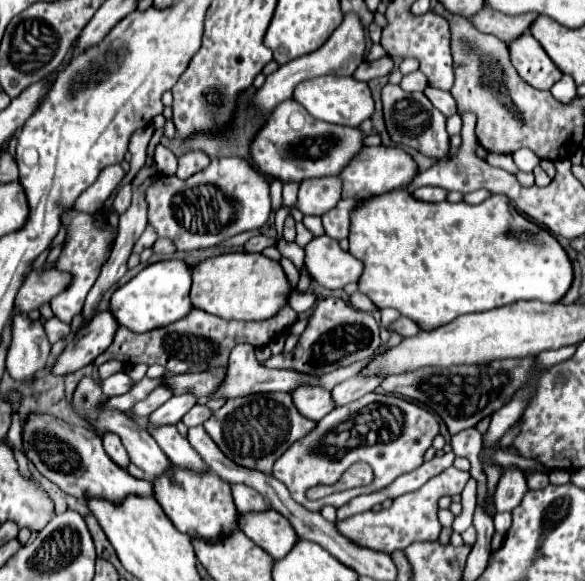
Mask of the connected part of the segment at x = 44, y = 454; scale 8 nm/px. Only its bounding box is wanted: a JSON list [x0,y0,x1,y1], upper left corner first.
[22,413,154,505]

